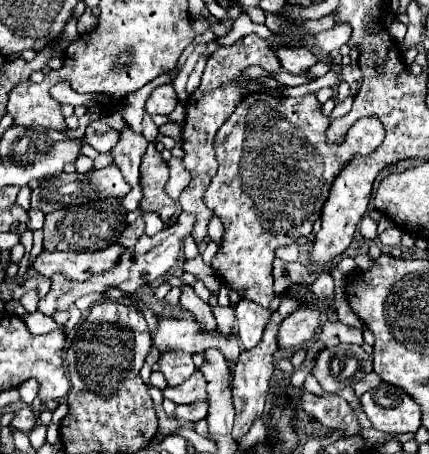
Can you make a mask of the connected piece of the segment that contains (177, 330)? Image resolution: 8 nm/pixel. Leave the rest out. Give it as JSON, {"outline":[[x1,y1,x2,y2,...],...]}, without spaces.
{"outline":[[161,318,157,324,157,334,153,334,153,346,161,352,165,350,183,350,189,354,203,352,205,348,219,348,227,360,237,360,241,348,237,334,231,330,229,336,223,336,219,330,213,334,203,332,199,322,189,318]]}

